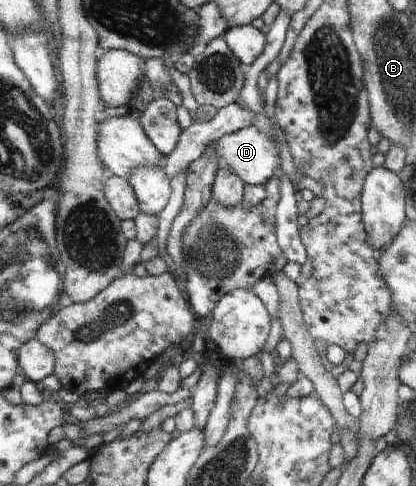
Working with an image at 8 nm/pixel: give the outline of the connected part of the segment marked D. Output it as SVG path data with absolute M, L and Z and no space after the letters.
M253 125L233 132L233 134L221 136L221 138L216 140L217 142L211 144L211 150L215 152L217 166L227 166L229 172L240 178L243 184L267 185L269 178L273 176L273 171L280 165L275 142L269 140L269 136L257 132L257 128Z

